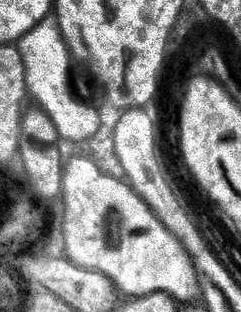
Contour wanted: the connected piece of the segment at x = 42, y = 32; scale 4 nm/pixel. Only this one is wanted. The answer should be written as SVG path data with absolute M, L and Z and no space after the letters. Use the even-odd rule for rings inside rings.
M49 17L19 39L18 47L26 66L26 84L29 95L34 98L39 109L51 118L57 128L59 139L65 143L87 144L98 133L102 114L80 102L72 92L70 82L71 51L63 38L55 17Z

